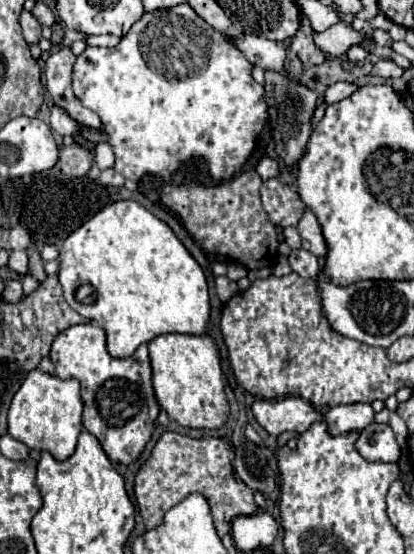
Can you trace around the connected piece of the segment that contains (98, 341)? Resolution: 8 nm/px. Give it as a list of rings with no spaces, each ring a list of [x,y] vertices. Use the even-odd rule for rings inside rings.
[[[73,325],[55,337],[51,361],[59,379],[77,379],[85,403],[83,425],[93,433],[113,463],[131,465],[145,449],[153,423],[159,415],[159,403],[151,387],[151,363],[147,345],[141,345],[131,357],[115,359],[107,353],[105,331],[99,325]]]

